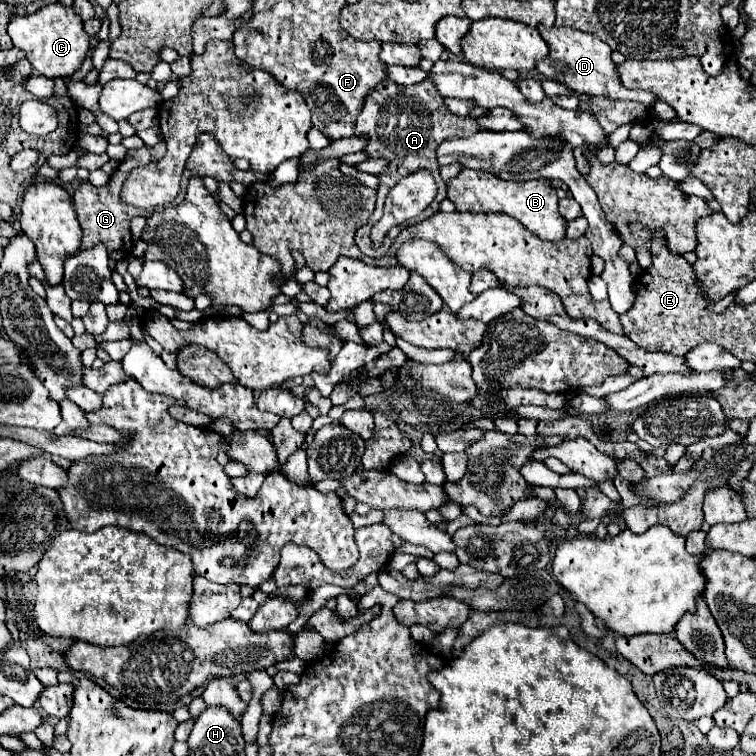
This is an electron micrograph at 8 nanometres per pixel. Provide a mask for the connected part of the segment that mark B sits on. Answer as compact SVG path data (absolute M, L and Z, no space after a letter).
M461 170L457 178L449 180L447 198L455 204L457 212L473 212L473 214L489 214L501 212L515 220L519 220L525 228L529 228L535 236L543 240L557 242L565 238L567 220L557 210L557 190L551 186L551 180L527 180L527 182L505 182L497 180L497 176L489 176L489 172Z

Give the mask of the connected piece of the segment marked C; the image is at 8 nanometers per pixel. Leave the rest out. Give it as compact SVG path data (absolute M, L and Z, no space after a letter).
M61 2L43 6L41 10L27 16L15 14L7 26L7 34L11 36L13 46L25 52L31 66L47 78L57 78L57 76L63 78L79 70L81 62L87 56L91 40L83 30L83 20L73 12L71 6L63 6Z

